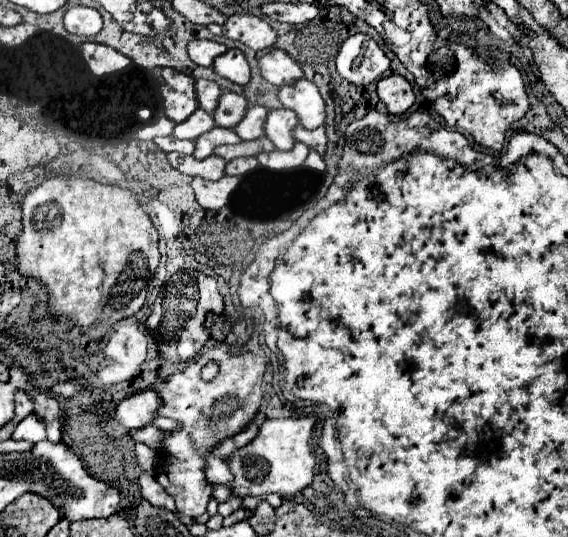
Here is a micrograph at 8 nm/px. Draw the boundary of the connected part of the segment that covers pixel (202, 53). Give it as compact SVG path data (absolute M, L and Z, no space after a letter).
M191 40L187 46L187 54L197 66L211 66L215 56L221 56L223 52L227 52L227 48L213 40Z

